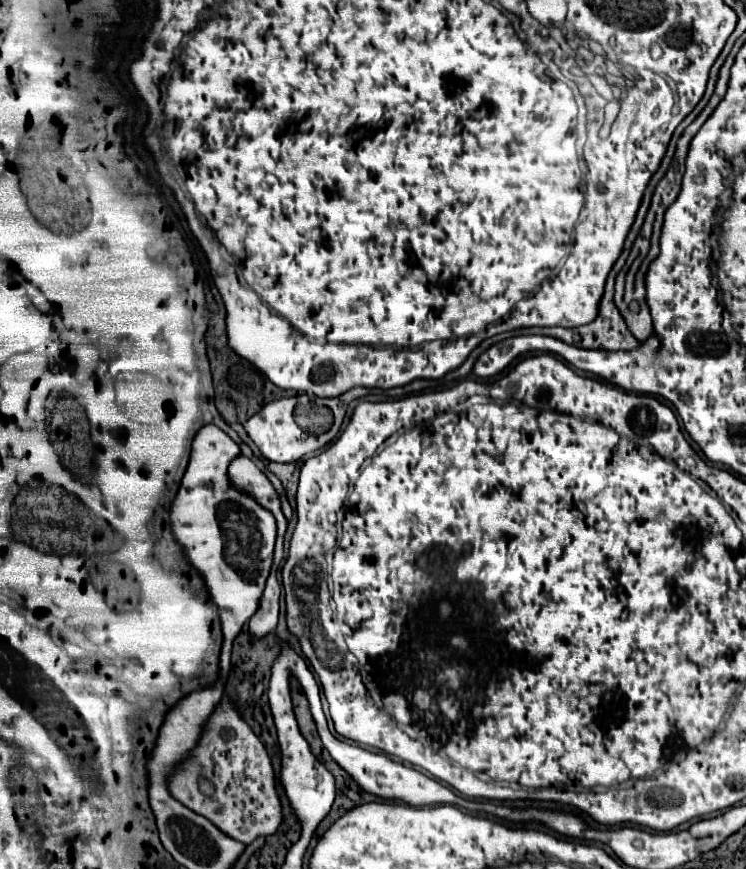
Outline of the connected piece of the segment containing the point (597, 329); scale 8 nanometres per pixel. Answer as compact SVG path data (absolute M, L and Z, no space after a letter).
M613 277L607 279L603 297L599 301L599 313L595 321L583 327L575 327L575 331L567 331L563 327L551 327L551 329L533 329L531 333L543 333L551 335L555 339L561 339L575 347L585 349L607 349L607 351L619 351L619 349L631 349L637 347L639 341L627 331L627 325L623 323L623 317L619 311L615 311L615 305L611 303L613 295Z

